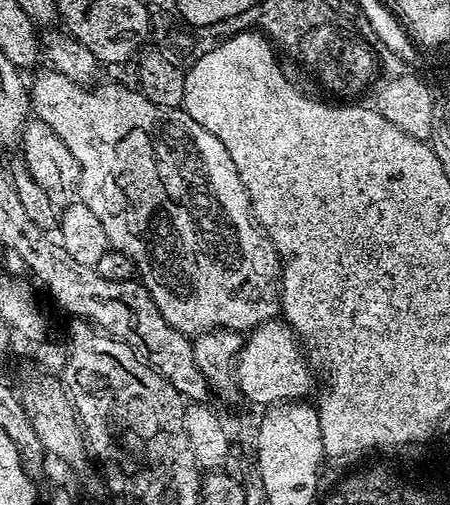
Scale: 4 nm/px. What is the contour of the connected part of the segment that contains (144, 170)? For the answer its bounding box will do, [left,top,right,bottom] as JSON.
[30,68,282,336]

